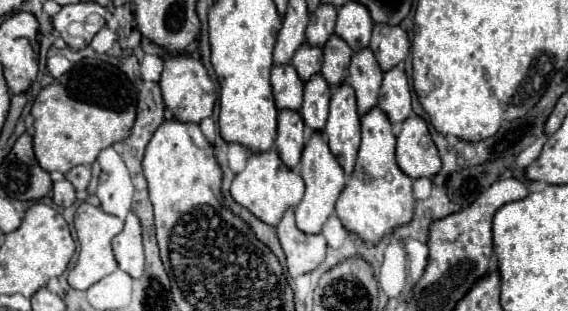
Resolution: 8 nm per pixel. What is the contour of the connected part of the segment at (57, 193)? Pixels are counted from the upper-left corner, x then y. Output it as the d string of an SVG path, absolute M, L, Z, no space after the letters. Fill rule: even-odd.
M55 181L53 183L53 201L55 205L63 205L69 207L75 201L75 187L69 181Z

